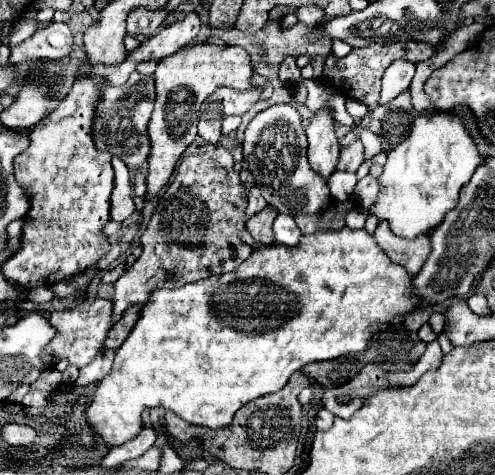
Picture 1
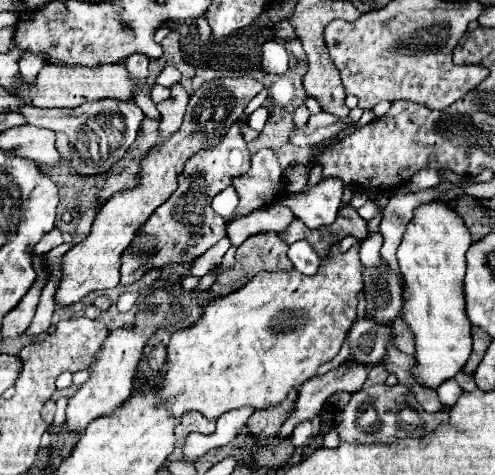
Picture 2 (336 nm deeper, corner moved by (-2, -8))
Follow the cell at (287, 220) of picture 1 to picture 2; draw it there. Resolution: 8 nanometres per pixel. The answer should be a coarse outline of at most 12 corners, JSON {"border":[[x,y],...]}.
{"border":[[298,240],[288,258],[306,276],[316,274],[320,260],[310,244]]}

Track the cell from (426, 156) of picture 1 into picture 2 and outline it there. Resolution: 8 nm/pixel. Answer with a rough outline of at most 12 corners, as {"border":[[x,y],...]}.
{"border":[[444,200],[414,210],[398,246],[414,376],[464,368],[462,278],[472,238]]}

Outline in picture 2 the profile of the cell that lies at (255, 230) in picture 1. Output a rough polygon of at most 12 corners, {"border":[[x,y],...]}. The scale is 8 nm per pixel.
{"border":[[276,232],[250,236],[212,296],[242,288],[260,270],[292,268]]}

